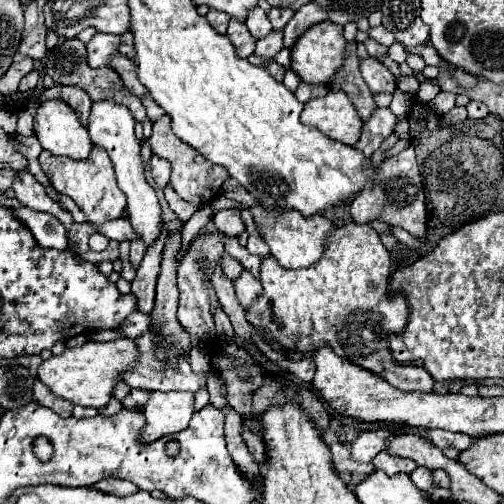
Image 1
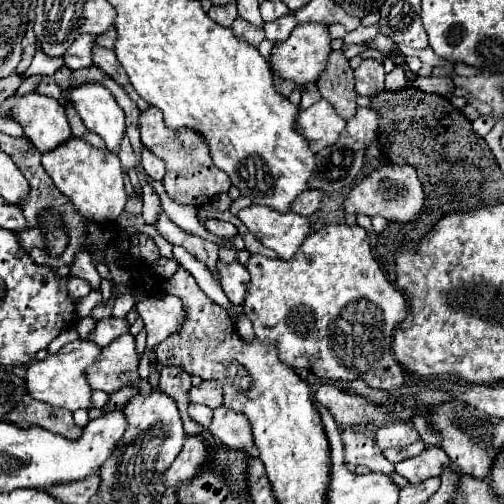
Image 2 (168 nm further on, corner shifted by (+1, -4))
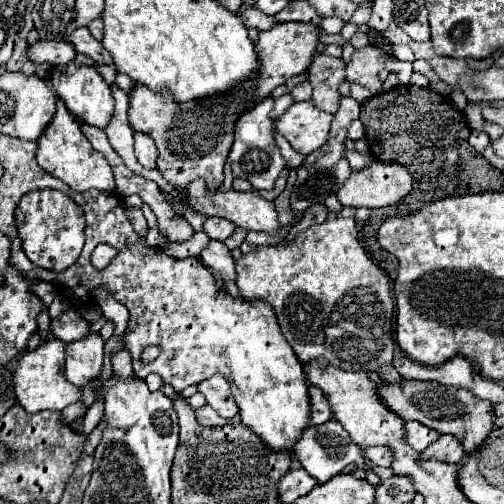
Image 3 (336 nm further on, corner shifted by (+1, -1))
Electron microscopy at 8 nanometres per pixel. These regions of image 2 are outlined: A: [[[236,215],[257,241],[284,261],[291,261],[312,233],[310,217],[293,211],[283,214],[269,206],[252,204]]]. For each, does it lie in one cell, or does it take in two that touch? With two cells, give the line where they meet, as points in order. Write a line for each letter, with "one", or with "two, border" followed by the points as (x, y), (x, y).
A: one

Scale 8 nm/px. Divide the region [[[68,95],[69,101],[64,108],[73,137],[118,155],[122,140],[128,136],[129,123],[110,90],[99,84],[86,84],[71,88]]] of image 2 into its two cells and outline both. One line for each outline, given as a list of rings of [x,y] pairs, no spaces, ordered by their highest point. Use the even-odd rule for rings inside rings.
[[[86,84],[71,88],[68,95],[85,128],[103,139],[106,151],[118,155],[122,140],[128,136],[129,123],[110,90]]]
[[[68,101],[64,108],[74,138],[88,142],[88,144],[95,146],[95,148],[106,149],[103,139],[101,139],[99,135],[95,134],[95,132],[91,132],[85,128],[71,101]]]

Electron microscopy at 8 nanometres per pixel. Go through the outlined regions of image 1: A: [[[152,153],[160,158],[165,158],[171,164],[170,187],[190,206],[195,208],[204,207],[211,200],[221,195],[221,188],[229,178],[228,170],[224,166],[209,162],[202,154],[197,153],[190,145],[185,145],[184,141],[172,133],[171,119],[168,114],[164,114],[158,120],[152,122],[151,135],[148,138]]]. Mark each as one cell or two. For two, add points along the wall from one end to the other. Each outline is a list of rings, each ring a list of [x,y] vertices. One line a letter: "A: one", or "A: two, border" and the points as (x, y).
A: one

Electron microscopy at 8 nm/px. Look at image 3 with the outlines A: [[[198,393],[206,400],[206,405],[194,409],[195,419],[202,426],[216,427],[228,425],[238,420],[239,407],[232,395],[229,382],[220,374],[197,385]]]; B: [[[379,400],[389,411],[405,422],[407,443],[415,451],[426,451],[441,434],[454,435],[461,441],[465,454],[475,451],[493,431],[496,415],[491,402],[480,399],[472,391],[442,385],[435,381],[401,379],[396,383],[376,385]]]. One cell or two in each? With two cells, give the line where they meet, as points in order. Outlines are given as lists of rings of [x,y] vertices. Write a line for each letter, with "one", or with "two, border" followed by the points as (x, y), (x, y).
A: two, border (206, 404), (225, 418), (233, 420)
B: two, border (404, 421), (417, 420), (442, 433)

